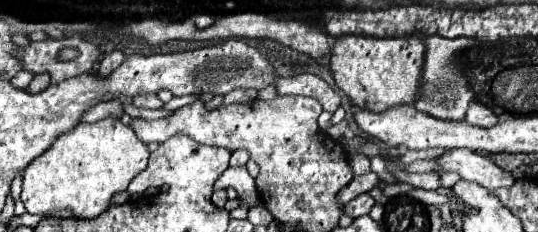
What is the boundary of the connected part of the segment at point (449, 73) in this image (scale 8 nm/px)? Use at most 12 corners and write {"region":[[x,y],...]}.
{"region":[[424,37],[424,95],[416,109],[464,119],[474,93],[454,57],[474,39]]}

